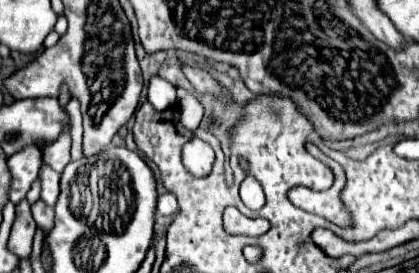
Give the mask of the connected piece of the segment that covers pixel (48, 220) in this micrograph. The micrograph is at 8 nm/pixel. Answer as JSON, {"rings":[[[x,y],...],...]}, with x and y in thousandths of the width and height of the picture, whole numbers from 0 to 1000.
{"rings":[[[93,733],[88,747],[74,755],[74,769],[79,769],[79,799],[84,799],[88,828],[103,842],[103,857],[107,857],[107,872],[112,872],[112,857],[122,850],[122,828],[126,828],[126,799],[131,799],[126,762],[107,755],[107,747]]]}

